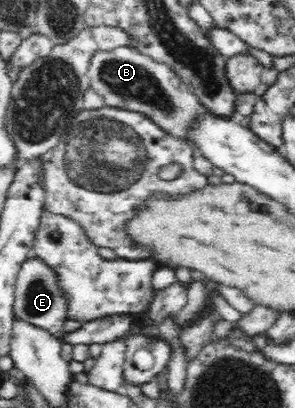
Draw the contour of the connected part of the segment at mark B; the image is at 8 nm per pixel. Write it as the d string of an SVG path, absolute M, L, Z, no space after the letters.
M115 47L109 50L98 48L90 58L87 76L93 90L105 99L105 104L145 112L161 128L185 141L189 122L204 109L189 90L189 85L168 64L156 61L135 47Z

